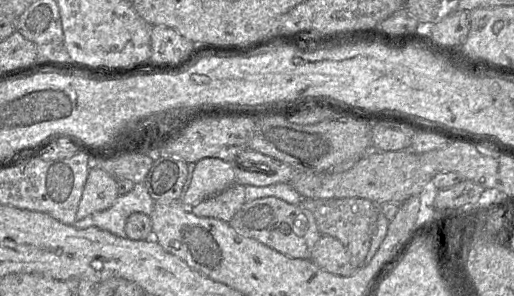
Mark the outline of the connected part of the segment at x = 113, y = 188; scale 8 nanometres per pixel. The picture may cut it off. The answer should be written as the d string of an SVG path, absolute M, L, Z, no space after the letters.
M98 167L89 169L76 220L112 206L118 197L116 179Z

